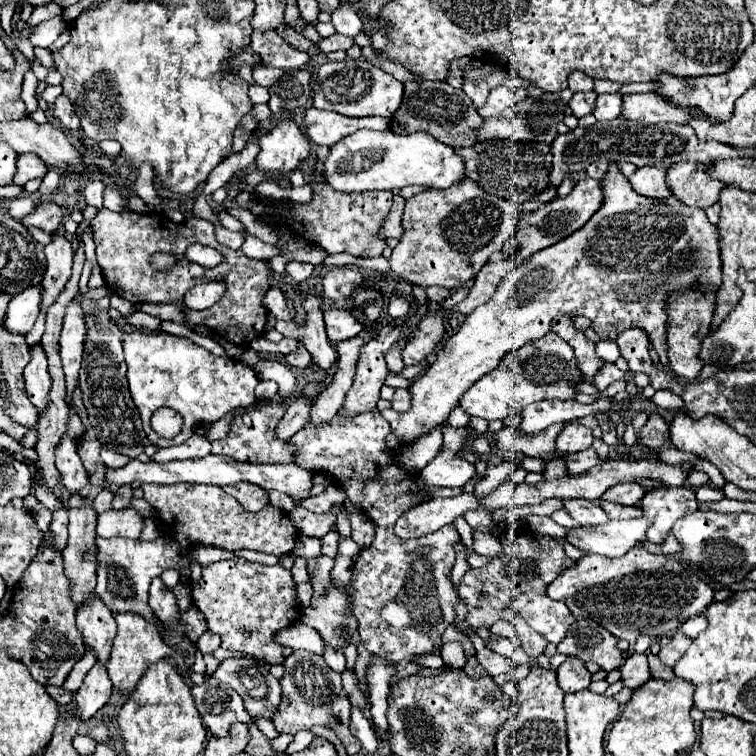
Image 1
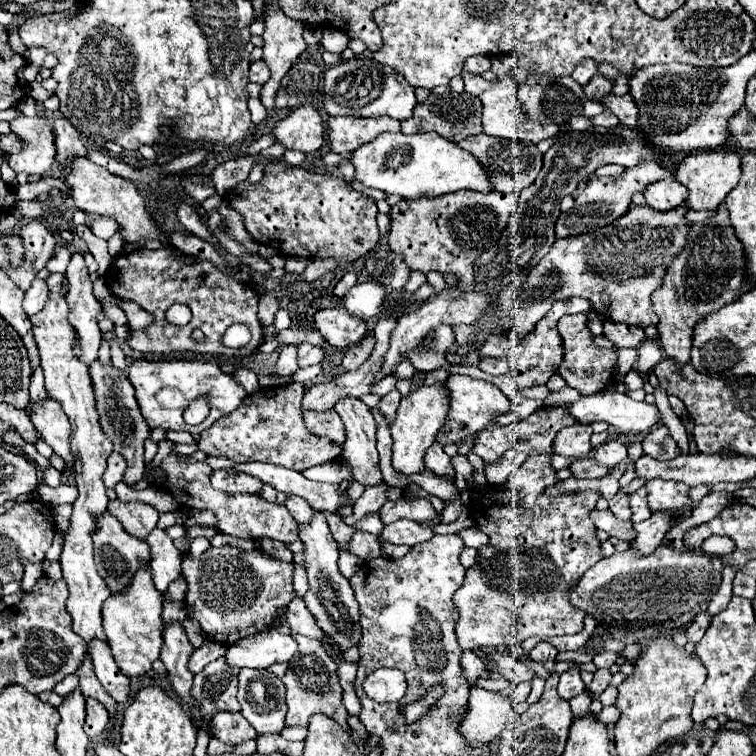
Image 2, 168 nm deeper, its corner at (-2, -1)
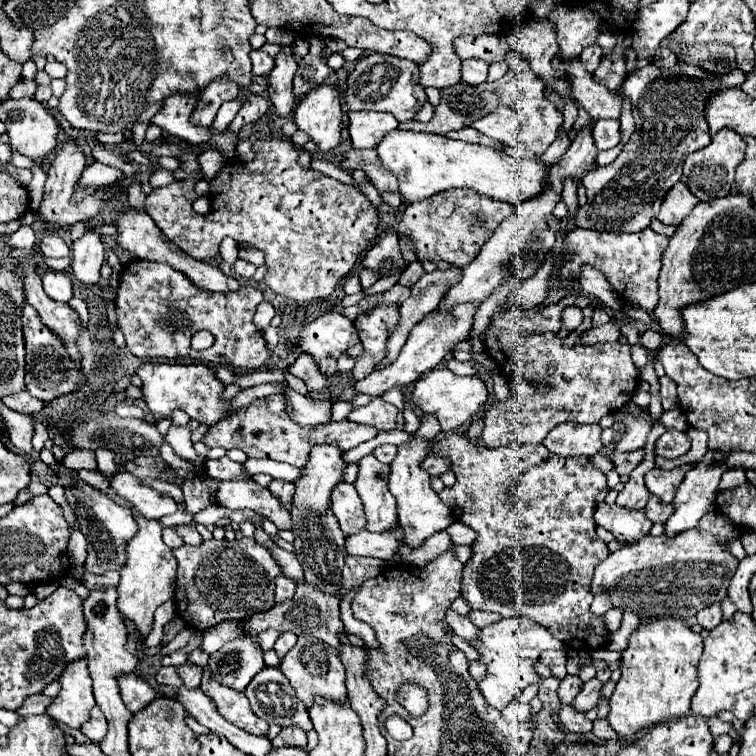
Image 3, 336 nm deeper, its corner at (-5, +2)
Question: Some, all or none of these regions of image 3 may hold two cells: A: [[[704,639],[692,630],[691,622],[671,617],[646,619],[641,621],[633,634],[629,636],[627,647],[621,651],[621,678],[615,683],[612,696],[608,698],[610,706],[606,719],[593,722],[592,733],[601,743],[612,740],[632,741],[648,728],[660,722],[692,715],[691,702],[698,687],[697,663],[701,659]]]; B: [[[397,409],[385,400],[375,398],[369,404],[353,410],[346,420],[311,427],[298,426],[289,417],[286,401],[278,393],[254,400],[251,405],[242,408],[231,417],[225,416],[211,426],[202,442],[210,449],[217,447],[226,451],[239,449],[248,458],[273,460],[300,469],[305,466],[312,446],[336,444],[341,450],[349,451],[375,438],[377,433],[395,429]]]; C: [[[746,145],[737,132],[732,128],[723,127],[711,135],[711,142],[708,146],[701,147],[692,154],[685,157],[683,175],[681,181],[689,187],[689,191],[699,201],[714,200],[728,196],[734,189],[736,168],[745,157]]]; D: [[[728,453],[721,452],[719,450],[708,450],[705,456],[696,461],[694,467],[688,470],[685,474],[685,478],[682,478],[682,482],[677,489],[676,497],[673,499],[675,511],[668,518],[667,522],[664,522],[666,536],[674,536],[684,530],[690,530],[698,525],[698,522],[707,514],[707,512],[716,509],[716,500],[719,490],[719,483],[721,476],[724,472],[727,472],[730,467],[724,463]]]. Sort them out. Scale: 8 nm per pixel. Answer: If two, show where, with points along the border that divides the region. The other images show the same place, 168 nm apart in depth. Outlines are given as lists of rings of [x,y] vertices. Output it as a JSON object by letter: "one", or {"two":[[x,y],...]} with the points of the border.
{"A":{"two":[[606,718],[608,724],[623,740]]},"B":{"two":[[346,419],[373,425],[378,432]]},"C":"one","D":"one"}

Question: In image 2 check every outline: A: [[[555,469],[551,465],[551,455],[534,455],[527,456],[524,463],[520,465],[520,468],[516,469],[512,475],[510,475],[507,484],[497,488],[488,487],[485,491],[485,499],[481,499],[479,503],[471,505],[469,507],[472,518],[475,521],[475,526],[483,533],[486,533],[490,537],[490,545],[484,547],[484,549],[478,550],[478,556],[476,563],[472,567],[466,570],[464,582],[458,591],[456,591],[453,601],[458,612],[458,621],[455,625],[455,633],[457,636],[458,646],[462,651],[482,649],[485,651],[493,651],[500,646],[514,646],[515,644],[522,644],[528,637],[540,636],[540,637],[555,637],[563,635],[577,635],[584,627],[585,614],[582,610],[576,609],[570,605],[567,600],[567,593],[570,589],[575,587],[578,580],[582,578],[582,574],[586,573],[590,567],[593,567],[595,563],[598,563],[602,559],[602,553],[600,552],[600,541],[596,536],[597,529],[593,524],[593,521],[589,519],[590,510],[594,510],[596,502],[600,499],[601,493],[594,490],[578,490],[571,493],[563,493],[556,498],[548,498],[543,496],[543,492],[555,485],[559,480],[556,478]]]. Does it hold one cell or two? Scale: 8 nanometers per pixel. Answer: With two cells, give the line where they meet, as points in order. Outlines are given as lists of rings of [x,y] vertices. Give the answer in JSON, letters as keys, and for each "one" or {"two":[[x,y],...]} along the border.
{"A":"one"}

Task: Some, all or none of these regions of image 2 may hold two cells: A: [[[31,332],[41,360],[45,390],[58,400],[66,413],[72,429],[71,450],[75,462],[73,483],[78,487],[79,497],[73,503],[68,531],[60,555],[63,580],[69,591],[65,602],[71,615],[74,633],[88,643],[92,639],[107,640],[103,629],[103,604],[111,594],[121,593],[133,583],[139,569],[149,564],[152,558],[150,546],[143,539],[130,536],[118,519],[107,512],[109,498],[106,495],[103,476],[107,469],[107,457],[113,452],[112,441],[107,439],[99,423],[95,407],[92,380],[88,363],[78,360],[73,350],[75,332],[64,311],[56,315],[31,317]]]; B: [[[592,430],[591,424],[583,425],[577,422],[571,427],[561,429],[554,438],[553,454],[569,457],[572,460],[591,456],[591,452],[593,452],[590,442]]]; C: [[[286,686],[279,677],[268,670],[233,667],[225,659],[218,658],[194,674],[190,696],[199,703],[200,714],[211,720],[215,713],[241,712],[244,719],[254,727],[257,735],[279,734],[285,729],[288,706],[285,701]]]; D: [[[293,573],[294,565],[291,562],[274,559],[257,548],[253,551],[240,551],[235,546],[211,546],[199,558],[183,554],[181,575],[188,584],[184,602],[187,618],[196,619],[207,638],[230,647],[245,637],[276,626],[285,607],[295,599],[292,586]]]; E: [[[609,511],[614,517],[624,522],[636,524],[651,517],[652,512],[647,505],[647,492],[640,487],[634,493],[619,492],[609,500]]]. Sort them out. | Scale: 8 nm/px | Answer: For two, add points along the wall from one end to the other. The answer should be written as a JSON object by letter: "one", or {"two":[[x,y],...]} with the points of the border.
{"A":{"two":[[106,512],[96,522],[96,528],[91,538],[93,561],[98,574],[111,593]]},"B":"one","C":{"two":[[240,668],[237,673],[236,700],[240,705],[241,711]]},"D":"one","E":{"two":[[629,494],[628,506],[631,511],[631,521]]}}

